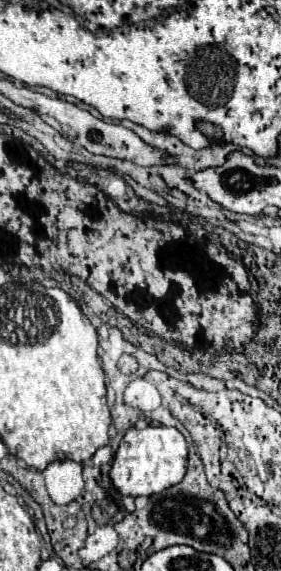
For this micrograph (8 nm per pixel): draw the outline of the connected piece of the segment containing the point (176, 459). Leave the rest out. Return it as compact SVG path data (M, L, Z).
M145 427L129 429L113 457L111 483L121 495L139 497L155 495L163 489L177 485L187 471L187 444L175 427Z

